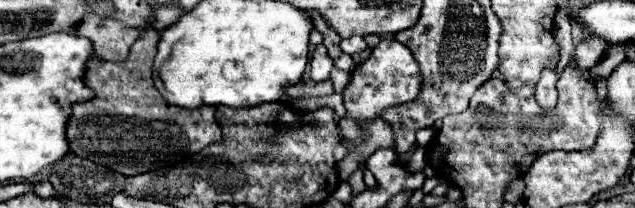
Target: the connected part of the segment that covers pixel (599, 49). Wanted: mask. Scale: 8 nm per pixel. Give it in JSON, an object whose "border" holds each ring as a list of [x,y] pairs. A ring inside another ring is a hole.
{"border":[[[590,36],[588,40],[584,40],[584,42],[580,42],[580,44],[576,46],[574,60],[576,60],[576,64],[578,64],[580,68],[588,70],[588,68],[596,66],[596,64],[602,60],[604,54],[606,54],[606,42],[600,40],[598,36]]]}

